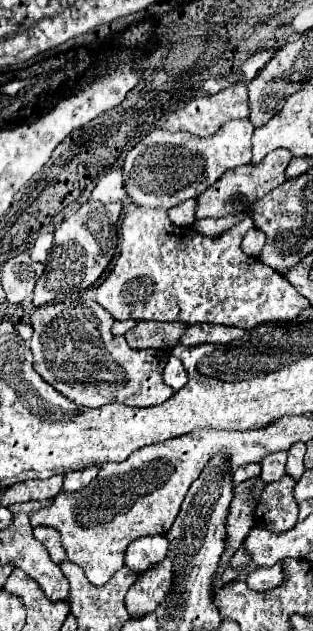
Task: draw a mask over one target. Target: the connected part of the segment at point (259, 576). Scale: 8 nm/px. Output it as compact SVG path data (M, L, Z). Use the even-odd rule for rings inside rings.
M280 563L274 567L258 567L246 579L246 585L254 591L268 591L280 583L282 583L282 565Z

